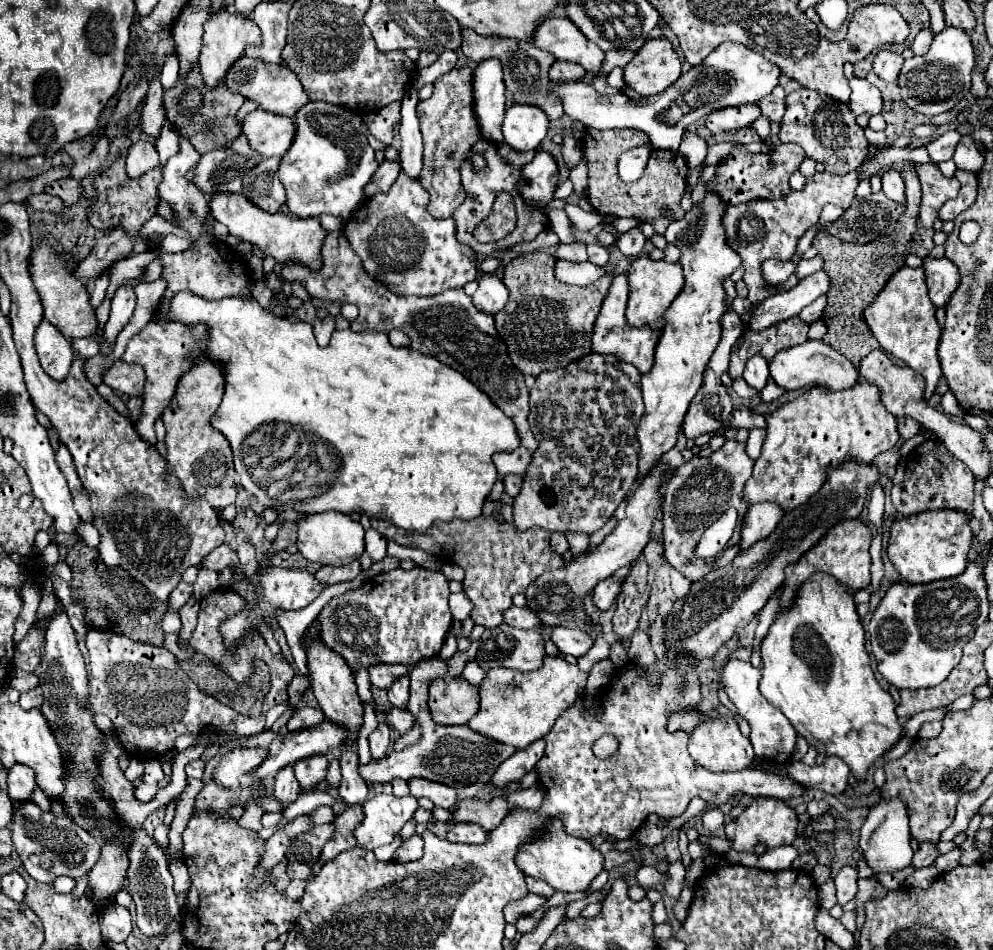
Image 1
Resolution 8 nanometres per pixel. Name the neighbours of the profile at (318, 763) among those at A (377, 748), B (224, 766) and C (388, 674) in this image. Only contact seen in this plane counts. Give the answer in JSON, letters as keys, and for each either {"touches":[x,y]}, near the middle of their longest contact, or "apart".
{"A":"apart","B":"apart","C":"apart"}

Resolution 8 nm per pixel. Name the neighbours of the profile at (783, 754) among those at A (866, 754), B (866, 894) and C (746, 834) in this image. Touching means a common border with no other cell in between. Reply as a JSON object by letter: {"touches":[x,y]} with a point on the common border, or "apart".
{"A":{"touches":[773,705]},"B":"apart","C":"apart"}

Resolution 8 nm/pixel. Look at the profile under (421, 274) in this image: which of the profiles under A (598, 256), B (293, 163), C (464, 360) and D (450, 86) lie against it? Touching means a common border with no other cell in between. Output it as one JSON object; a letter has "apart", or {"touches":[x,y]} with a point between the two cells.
{"A":"apart","B":{"touches":[355,211]},"C":{"touches":[381,282]},"D":{"touches":[428,202]}}

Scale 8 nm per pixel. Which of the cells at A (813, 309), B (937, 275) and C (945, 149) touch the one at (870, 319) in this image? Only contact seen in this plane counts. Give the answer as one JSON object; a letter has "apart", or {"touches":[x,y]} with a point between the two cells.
{"A":"apart","B":{"touches":[927,289]},"C":"apart"}

